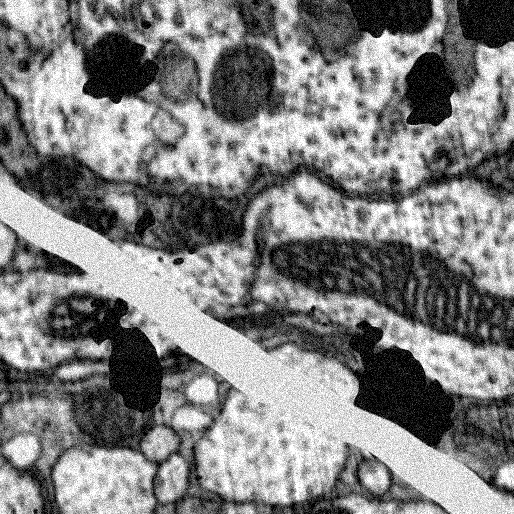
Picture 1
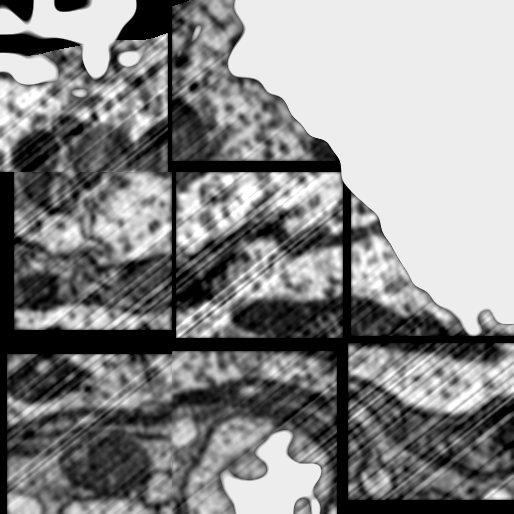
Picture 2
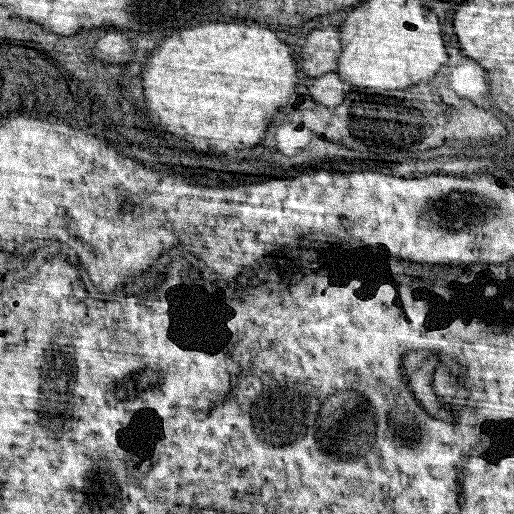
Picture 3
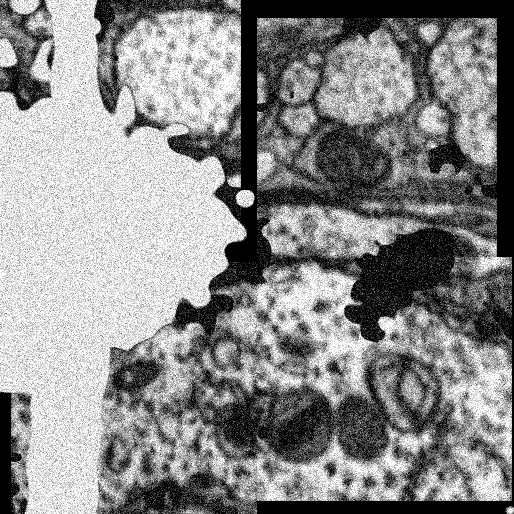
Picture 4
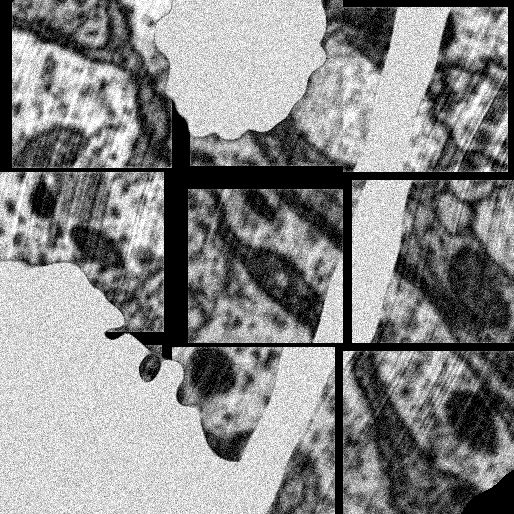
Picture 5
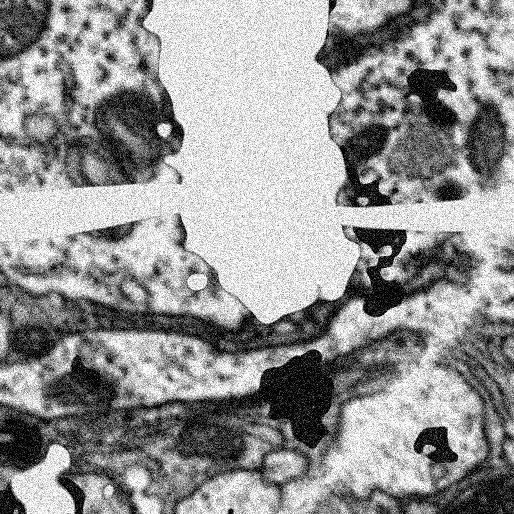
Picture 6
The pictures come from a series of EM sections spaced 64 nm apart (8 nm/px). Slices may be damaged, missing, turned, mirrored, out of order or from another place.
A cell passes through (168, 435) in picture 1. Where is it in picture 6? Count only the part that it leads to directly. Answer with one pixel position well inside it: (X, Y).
(282, 463)

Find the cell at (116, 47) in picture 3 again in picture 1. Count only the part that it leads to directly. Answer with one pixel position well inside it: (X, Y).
(374, 475)

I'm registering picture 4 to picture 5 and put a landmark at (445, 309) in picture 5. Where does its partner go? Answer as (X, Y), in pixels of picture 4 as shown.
(337, 198)

